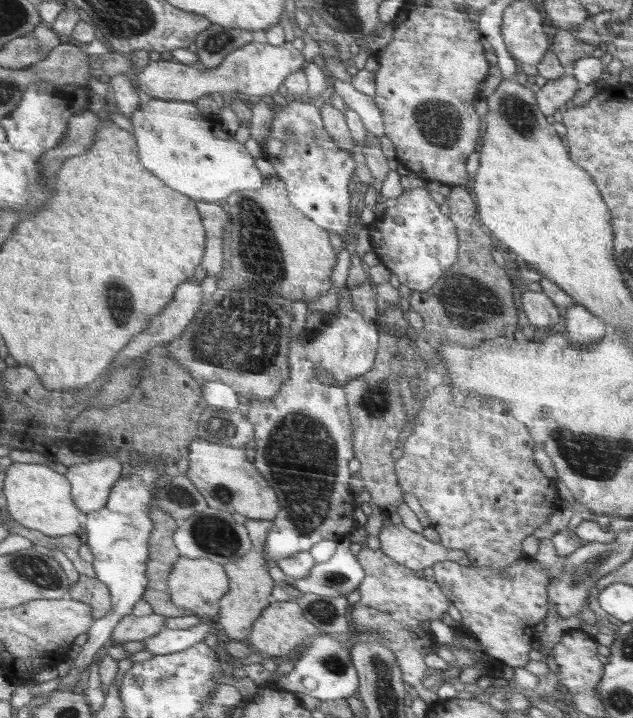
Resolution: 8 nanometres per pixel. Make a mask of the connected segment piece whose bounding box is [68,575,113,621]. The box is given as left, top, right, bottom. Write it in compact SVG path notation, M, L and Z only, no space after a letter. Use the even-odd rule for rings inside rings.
M81 575L80 580L71 586L68 597L92 606L95 621L110 612L113 607L107 586L98 579L87 575Z

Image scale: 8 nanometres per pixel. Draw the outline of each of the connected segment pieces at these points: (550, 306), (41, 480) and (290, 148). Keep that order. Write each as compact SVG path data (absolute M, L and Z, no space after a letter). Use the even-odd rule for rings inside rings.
M544 292L522 294L522 308L531 324L548 326L558 323L560 312L553 300Z
M13 463L7 469L5 487L6 511L23 526L57 537L66 534L83 536L84 514L73 497L73 483L66 474L56 472L44 464Z
M276 98L270 100L274 118L270 132L261 146L262 158L268 160L288 191L294 208L309 216L318 227L344 236L350 218L350 174L354 160L333 141L323 127L319 104L306 98Z

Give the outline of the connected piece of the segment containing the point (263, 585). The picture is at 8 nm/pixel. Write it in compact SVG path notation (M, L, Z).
M254 548L244 556L225 564L225 570L230 578L230 590L220 600L221 612L216 616L215 623L226 638L239 641L248 640L257 618L269 606L272 588L276 582L268 573L265 558Z

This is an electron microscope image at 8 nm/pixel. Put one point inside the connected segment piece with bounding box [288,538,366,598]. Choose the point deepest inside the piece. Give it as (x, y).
(342, 573)

